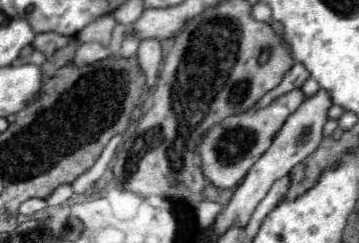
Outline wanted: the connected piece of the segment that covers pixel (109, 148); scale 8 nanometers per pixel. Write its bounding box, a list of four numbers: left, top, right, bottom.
[72,135,122,193]

